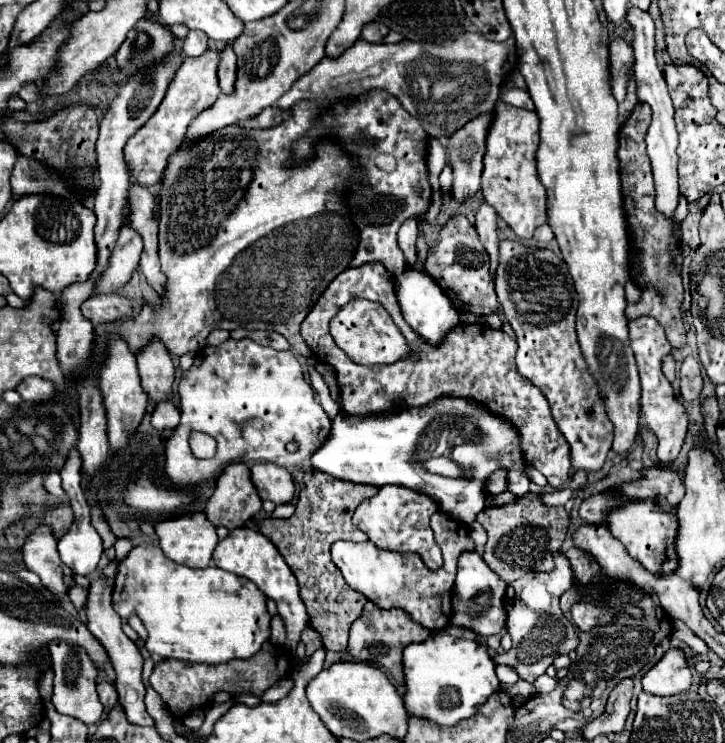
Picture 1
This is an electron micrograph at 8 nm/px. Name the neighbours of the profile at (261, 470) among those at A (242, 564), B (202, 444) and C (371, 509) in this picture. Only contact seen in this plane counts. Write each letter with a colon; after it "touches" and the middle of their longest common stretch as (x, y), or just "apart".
A: apart
B: apart
C: apart

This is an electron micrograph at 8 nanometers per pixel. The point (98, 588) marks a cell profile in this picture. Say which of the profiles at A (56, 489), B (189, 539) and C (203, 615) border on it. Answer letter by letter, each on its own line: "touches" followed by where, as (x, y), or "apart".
A: apart
B: apart
C: touches (112, 603)

